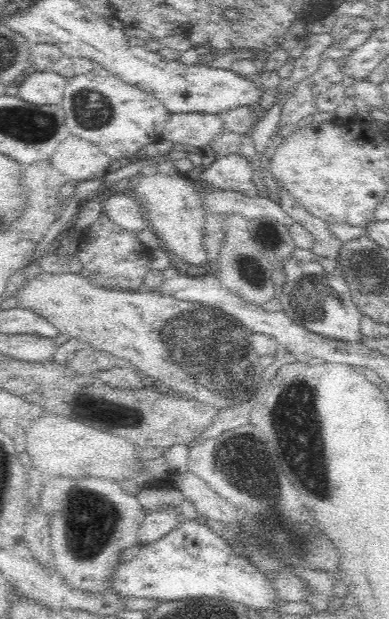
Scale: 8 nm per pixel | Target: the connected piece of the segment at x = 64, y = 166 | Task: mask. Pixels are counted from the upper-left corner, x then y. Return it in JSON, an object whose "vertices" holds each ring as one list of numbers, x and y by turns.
{"vertices":[[72,134,60,144,60,148,51,158,54,168,60,174,64,174,71,183,101,177,98,174,110,162,96,144,90,144,87,140]]}

